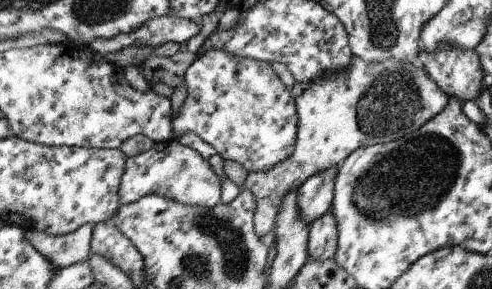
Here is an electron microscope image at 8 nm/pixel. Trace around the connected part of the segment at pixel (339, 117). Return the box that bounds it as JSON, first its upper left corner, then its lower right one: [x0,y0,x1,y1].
[241,57,449,237]

